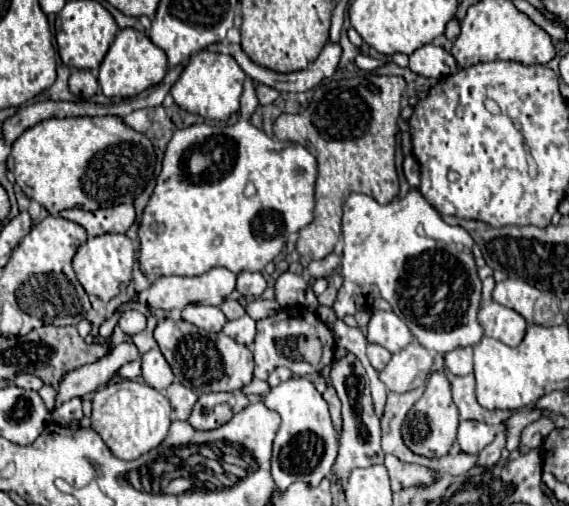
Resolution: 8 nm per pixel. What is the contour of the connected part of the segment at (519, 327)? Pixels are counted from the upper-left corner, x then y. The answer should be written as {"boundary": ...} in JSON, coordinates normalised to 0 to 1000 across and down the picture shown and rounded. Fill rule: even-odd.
{"boundary":[[[872,597],[851,601],[844,609],[844,640],[851,660],[872,672],[882,672],[889,684],[910,684],[924,660],[928,636],[903,613],[879,605]]]}

